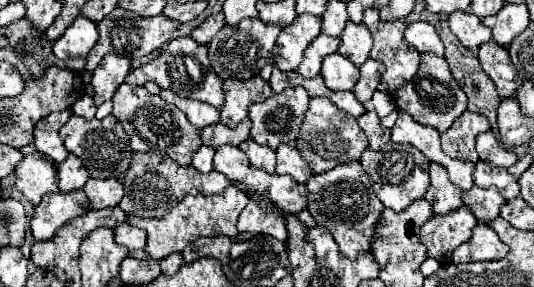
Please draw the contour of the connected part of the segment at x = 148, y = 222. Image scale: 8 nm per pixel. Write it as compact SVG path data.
M227 187L221 195L189 195L177 207L169 209L161 219L141 219L137 215L127 215L127 221L147 231L147 253L159 261L171 253L181 253L197 237L237 235L237 219L247 201L249 197L243 191Z

